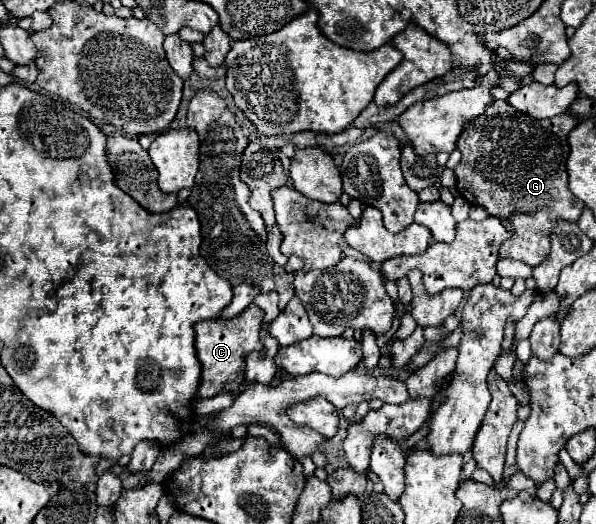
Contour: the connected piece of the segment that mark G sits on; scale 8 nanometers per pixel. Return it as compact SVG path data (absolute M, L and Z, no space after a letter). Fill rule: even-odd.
M496 101L478 119L470 121L458 139L462 161L454 169L458 193L484 207L490 215L512 221L516 233L500 247L500 257L518 259L532 267L542 263L550 251L550 229L554 221L578 221L580 201L568 189L568 133L578 119L564 113L554 119L530 119L510 107L508 101Z

